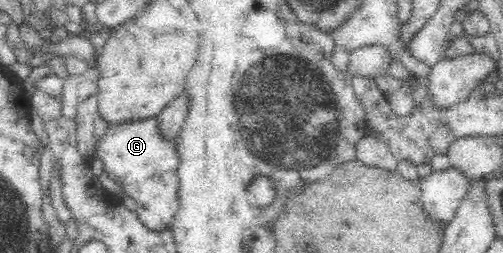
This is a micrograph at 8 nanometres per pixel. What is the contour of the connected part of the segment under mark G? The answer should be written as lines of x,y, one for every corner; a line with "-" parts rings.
156,120
109,122
105,133
94,139
92,156
103,165
102,173
135,199
137,219
153,233
167,232
178,208
177,180
174,178
177,156
172,141
163,141
157,135

